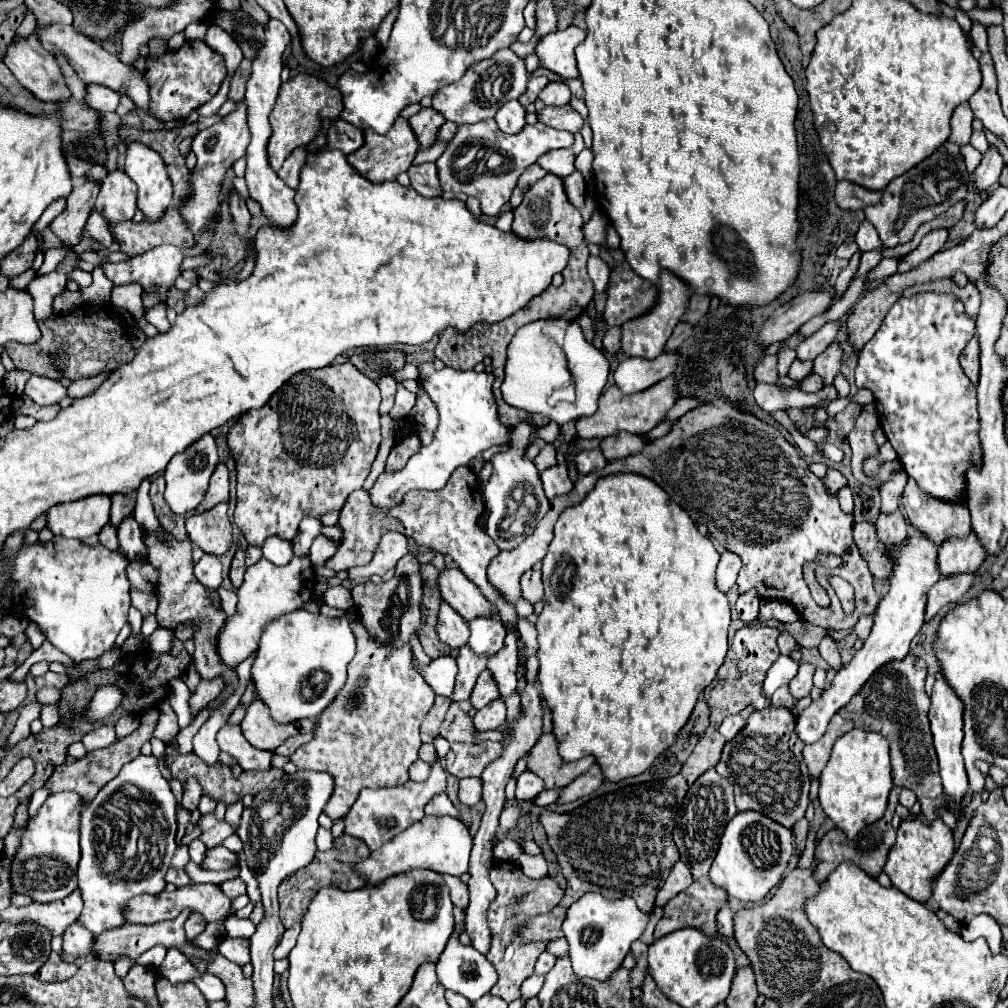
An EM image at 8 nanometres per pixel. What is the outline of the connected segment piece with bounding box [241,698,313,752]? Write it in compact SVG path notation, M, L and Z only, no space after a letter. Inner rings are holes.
M255 698L251 702L251 706L247 708L247 714L241 722L241 730L251 746L255 746L259 750L275 752L275 748L279 744L283 744L283 740L287 740L289 736L311 732L313 722L297 720L297 722L289 722L289 724L277 724L275 720L271 720L267 706Z

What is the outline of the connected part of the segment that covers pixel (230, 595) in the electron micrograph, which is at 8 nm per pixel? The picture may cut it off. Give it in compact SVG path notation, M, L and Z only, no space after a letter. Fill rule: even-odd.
M217 588L217 594L221 598L221 608L227 616L233 616L235 614L235 606L237 606L237 594L235 592L229 592L225 588Z

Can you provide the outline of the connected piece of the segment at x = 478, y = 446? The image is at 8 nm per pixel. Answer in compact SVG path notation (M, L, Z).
M423 362L417 366L419 370L419 384L429 394L431 402L435 404L439 412L439 426L433 434L433 442L429 446L419 448L417 454L413 454L407 464L397 472L383 472L373 488L369 490L371 504L381 510L389 510L397 504L401 504L403 496L409 490L441 490L455 468L467 466L471 458L479 456L491 446L505 444L509 438L511 428L503 426L497 416L497 404L493 400L491 384L493 374L487 372L461 372L445 366L442 370L435 370L431 362Z

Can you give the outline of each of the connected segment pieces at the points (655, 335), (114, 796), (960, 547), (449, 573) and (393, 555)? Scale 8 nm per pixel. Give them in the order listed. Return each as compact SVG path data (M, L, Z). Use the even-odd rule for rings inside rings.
M661 272L661 280L659 280L659 300L653 308L653 312L645 314L645 316L639 316L631 322L625 322L621 326L623 330L623 350L629 354L629 356L639 356L639 358L645 358L645 360L653 360L657 358L661 352L663 352L663 346L667 342L667 338L671 336L673 328L677 326L679 318L685 314L687 310L687 302L689 302L689 286L685 286L683 280L679 280L677 276L673 276L671 272Z
M149 756L149 758L135 758L133 762L125 764L123 770L119 772L119 776L113 778L113 780L111 780L111 782L109 782L109 784L107 784L107 786L105 786L105 788L95 796L95 800L93 800L89 806L83 808L83 814L81 814L81 862L79 862L79 888L81 888L81 896L83 896L83 904L85 904L85 908L83 908L81 916L79 916L79 922L81 922L87 930L91 930L93 934L101 934L101 932L105 932L105 930L109 930L109 928L123 926L123 924L125 924L125 918L123 918L123 914L121 914L121 908L123 908L125 902L129 902L129 900L131 900L133 896L137 896L137 894L157 894L157 892L161 892L161 890L165 888L165 872L167 872L167 868L171 866L171 858L173 858L173 854L175 854L175 850L177 850L177 844L175 844L177 822L175 822L175 814L173 814L173 810L177 810L177 804L175 804L175 798L173 798L173 794L171 794L171 788L169 788L167 778L165 778L165 776L161 774L161 770L159 770L159 764L157 764L155 756ZM125 784L135 786L135 790L121 788L121 786L125 786Z
M971 532L967 538L945 540L937 552L937 566L941 576L955 576L963 572L975 572L985 560L985 550Z
M447 566L439 572L437 586L441 598L449 606L453 606L453 610L467 622L477 616L487 616L495 610L493 604L489 604L485 596L479 592L479 588L455 566Z
M385 532L383 538L381 538L381 542L379 542L377 548L375 548L373 560L371 560L367 566L353 567L347 570L348 578L370 578L373 574L383 576L389 568L395 568L395 564L397 564L405 554L409 554L407 538L405 538L403 534L399 534L399 532Z

